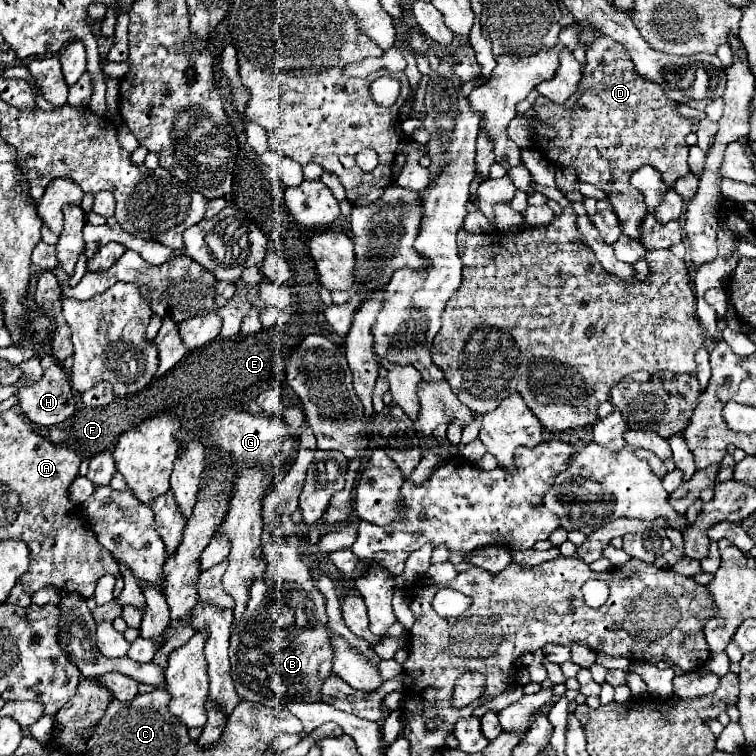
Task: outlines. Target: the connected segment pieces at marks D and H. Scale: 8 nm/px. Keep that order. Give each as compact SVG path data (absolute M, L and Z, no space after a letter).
M595 37L595 43L585 51L587 63L583 69L583 79L577 89L577 99L569 99L567 103L553 103L549 99L539 97L533 105L533 115L527 119L527 131L533 135L533 149L539 151L551 165L557 167L573 167L577 179L581 183L591 183L597 189L607 191L613 211L617 213L623 233L631 239L639 237L639 225L647 215L643 197L637 189L629 185L629 177L643 165L653 165L661 173L663 183L671 189L677 179L689 173L687 163L687 143L685 137L693 129L693 119L681 117L677 111L677 103L667 99L659 87L635 73L635 67L629 61L629 55L623 45L615 43L609 37Z
M45 355L41 367L43 377L37 383L21 379L23 387L17 391L17 397L21 411L29 421L53 427L73 415L75 397L69 395L69 379L55 359Z

